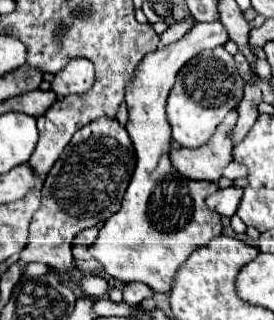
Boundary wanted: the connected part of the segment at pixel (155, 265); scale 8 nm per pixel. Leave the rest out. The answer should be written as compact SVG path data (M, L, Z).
M220 21L196 23L192 29L182 39L146 55L126 87L130 117L126 129L136 149L136 169L120 211L104 221L98 239L88 247L106 275L122 283L144 283L162 293L170 291L172 279L188 255L222 233L220 215L204 205L204 199L218 189L216 183L184 179L174 171L168 159L170 123L166 119L166 97L174 87L178 71L204 49L220 47L230 41Z

